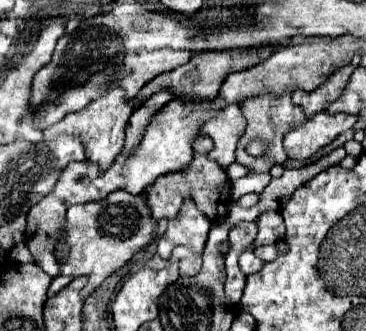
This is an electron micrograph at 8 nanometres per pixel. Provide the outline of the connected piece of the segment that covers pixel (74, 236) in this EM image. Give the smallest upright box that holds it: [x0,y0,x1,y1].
[48,190,158,298]

